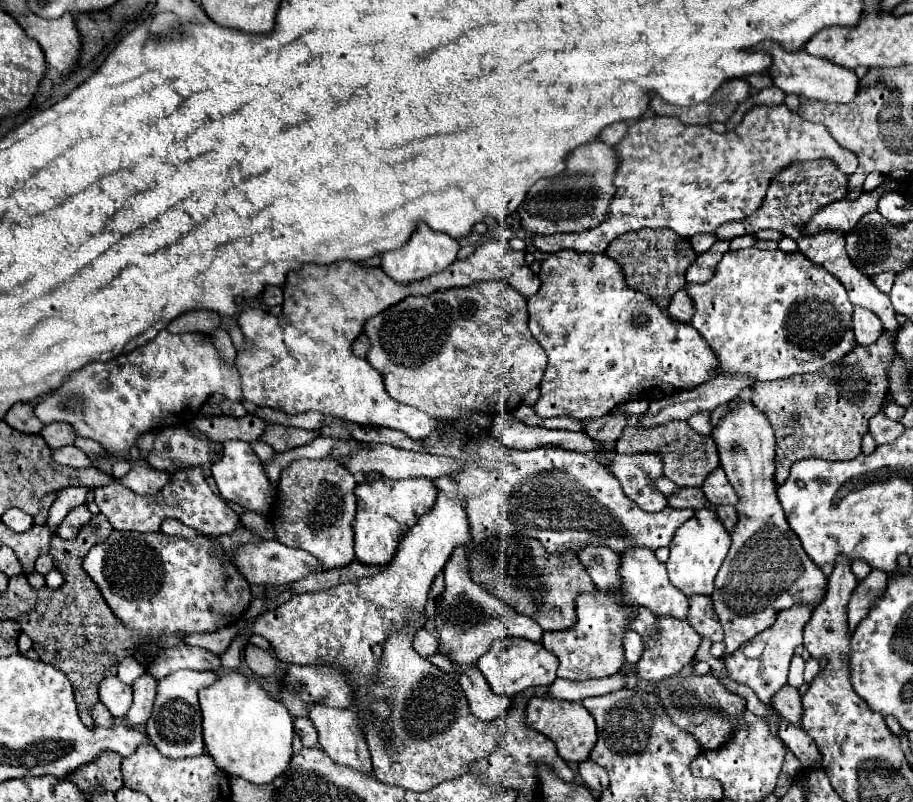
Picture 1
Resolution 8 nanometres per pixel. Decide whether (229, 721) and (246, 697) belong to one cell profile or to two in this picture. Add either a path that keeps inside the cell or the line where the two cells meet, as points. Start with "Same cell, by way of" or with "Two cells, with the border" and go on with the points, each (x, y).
Same cell, by way of (230, 715)

